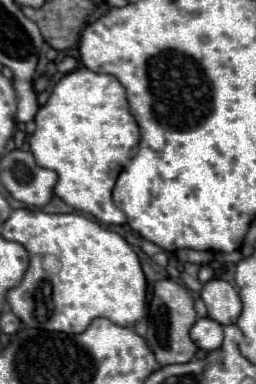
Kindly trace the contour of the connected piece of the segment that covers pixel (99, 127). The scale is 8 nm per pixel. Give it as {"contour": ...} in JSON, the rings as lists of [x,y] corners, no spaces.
{"contour":[[[88,68],[66,74],[54,86],[34,122],[36,132],[30,136],[30,150],[42,168],[58,174],[56,196],[104,224],[124,224],[126,216],[114,206],[112,188],[120,170],[126,166],[124,162],[138,152],[140,128],[130,114],[126,90],[118,78]]]}

